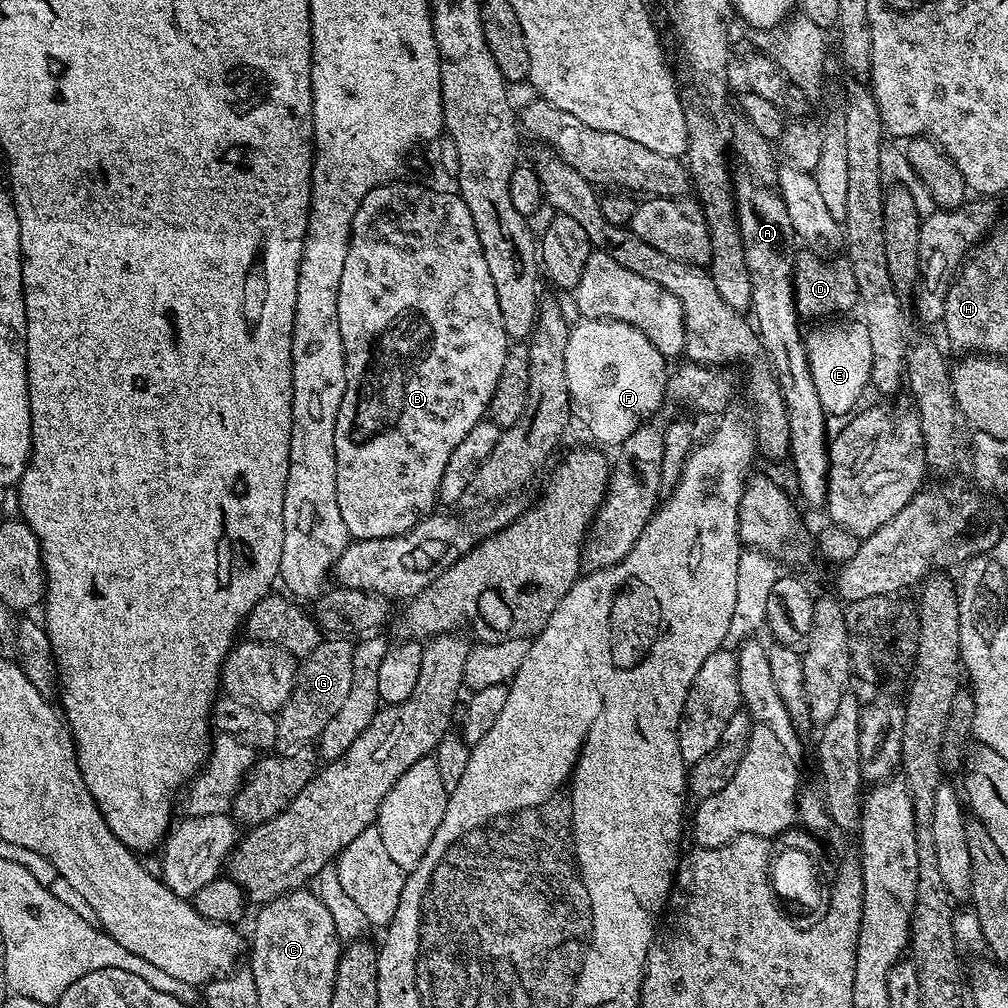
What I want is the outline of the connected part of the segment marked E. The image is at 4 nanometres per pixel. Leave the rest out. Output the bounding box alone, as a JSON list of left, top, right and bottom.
[806,326,872,418]

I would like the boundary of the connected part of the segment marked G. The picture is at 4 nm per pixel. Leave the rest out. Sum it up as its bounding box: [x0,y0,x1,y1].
[276,638,354,749]

